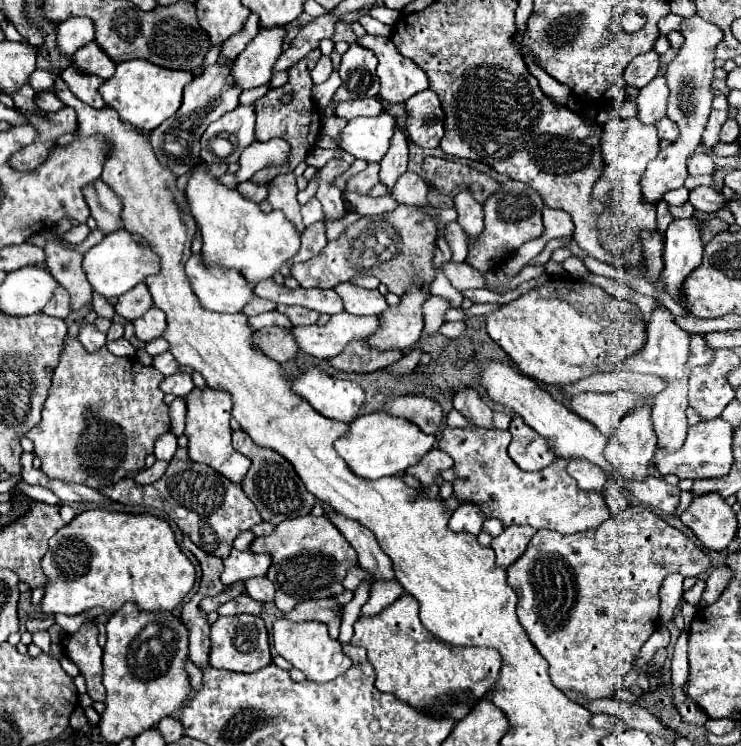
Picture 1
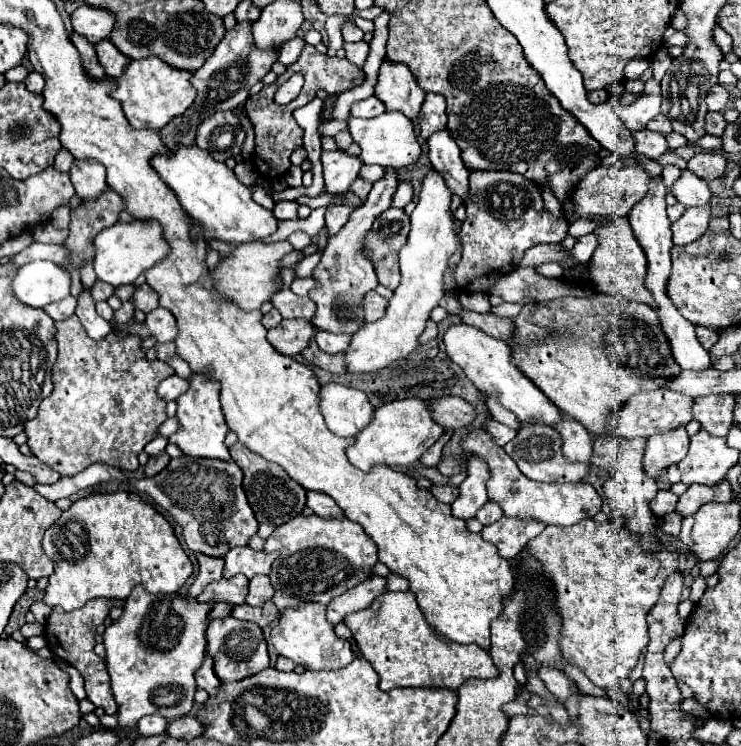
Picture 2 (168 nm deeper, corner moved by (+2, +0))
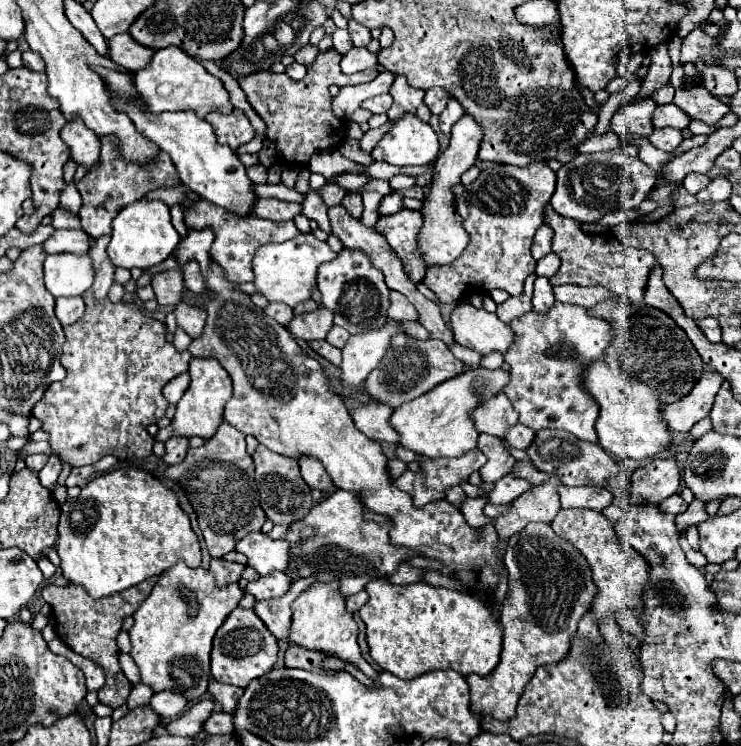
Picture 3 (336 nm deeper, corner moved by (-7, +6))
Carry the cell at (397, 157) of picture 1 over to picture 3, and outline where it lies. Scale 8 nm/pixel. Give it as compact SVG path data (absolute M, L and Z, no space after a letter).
M343 247L333 261L321 263L317 271L317 287L321 291L321 305L335 315L335 325L347 329L351 335L377 329L387 321L389 287L385 285L381 269L371 265L369 253L361 249Z

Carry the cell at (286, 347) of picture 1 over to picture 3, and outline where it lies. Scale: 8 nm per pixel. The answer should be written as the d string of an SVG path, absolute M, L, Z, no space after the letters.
M319 307L317 311L295 315L287 325L287 329L295 339L313 341L313 339L325 339L331 325L333 325L333 313L329 309Z

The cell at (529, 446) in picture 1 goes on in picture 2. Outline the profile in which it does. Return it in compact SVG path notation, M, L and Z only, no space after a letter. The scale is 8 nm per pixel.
M528 425L520 427L518 435L504 447L506 453L512 455L520 471L534 481L546 483L568 483L568 481L584 481L590 473L590 463L570 463L562 455L562 439L560 433L550 429L548 425Z

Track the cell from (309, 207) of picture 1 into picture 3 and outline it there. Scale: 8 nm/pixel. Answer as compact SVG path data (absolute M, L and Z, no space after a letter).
M387 121L383 127L379 127L379 129L369 129L367 133L365 133L365 137L359 141L359 147L361 147L361 151L365 151L365 153L371 153L371 149L377 145L377 141L379 141L379 137L387 131L387 127L389 127L389 123L391 121Z

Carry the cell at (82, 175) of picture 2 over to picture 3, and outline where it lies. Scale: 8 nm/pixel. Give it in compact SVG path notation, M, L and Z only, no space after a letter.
M81 121L67 123L61 133L63 141L71 149L71 159L77 165L83 165L87 171L93 171L101 163L101 141L87 129Z

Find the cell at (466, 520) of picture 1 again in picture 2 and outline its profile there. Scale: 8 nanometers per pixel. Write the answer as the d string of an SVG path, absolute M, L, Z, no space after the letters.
M468 455L468 475L460 485L460 497L452 503L452 515L458 519L470 519L476 515L478 507L488 501L486 481L490 479L490 469L486 467L486 459L480 455Z

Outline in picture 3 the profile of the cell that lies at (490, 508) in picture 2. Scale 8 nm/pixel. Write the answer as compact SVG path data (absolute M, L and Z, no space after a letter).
M505 475L495 483L495 489L489 493L489 503L493 505L509 505L513 503L521 493L529 489L527 481L519 481L517 477Z

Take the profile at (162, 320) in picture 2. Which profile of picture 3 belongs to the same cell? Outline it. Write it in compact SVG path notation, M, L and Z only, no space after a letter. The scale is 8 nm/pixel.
M179 301L173 309L175 317L177 317L177 327L183 329L187 335L191 337L199 337L199 333L203 331L203 325L205 325L205 313L203 309L197 309L197 307L191 307L183 301Z

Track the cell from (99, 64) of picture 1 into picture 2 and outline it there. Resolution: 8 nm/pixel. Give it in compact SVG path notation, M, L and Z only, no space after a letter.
M104 39L96 45L96 53L98 53L98 61L102 63L106 75L112 77L120 77L126 71L126 65L130 63L130 59L126 55L122 55L112 41Z

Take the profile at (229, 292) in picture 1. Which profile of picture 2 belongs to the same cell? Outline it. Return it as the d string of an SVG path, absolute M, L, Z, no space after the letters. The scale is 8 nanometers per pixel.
M278 241L278 243L270 243L270 245L266 245L266 243L238 245L234 249L234 253L230 253L226 259L222 259L218 263L218 267L208 273L208 277L212 279L216 293L232 299L240 309L244 309L244 311L260 309L266 301L272 301L274 293L280 291L278 283L274 283L274 275L280 275L280 269L282 269L280 261L290 251L294 251L294 247L288 241Z

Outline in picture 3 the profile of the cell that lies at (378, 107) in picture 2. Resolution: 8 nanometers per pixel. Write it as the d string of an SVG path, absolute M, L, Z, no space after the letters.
M383 93L383 95L375 95L375 97L369 97L361 103L363 109L371 111L371 113L387 113L387 109L391 107L393 103L393 97L389 93Z

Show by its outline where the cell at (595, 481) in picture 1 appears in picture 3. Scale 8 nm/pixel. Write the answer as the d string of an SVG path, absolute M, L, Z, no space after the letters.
M555 303L553 309L545 315L541 313L527 313L511 323L511 329L515 331L515 349L507 353L505 361L511 365L511 381L503 389L509 401L513 403L515 411L519 413L519 423L531 427L533 431L553 427L553 429L563 429L573 435L577 435L583 441L597 443L597 433L595 433L595 421L599 415L597 403L581 389L581 369L583 363L589 363L593 359L601 359L605 347L611 341L611 329L609 323L587 315L587 311L579 305L569 305L569 303Z

